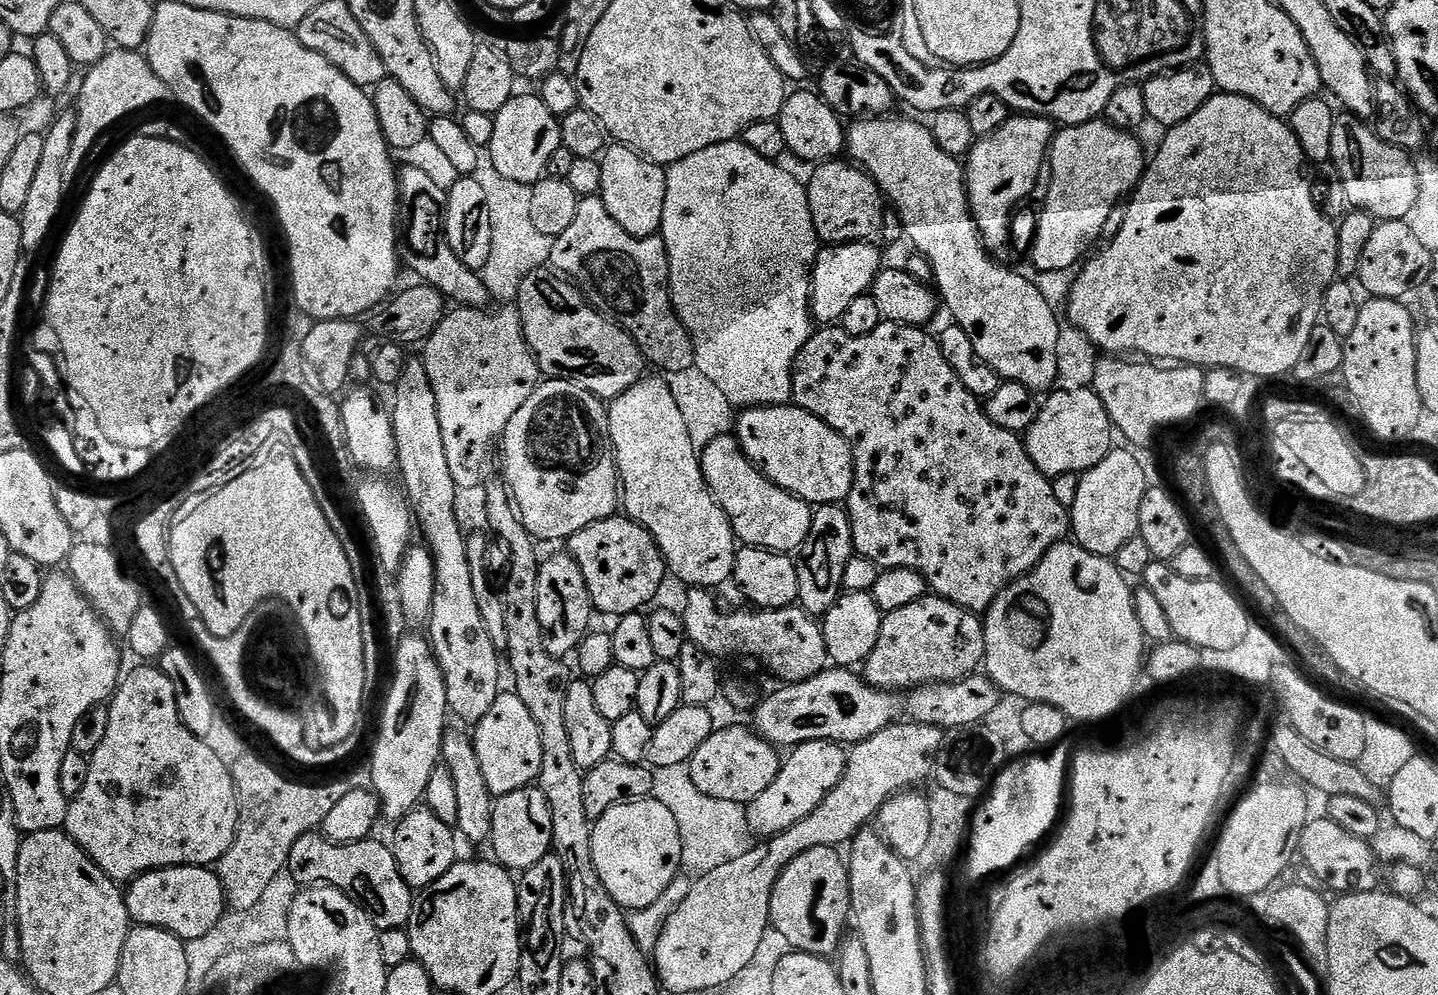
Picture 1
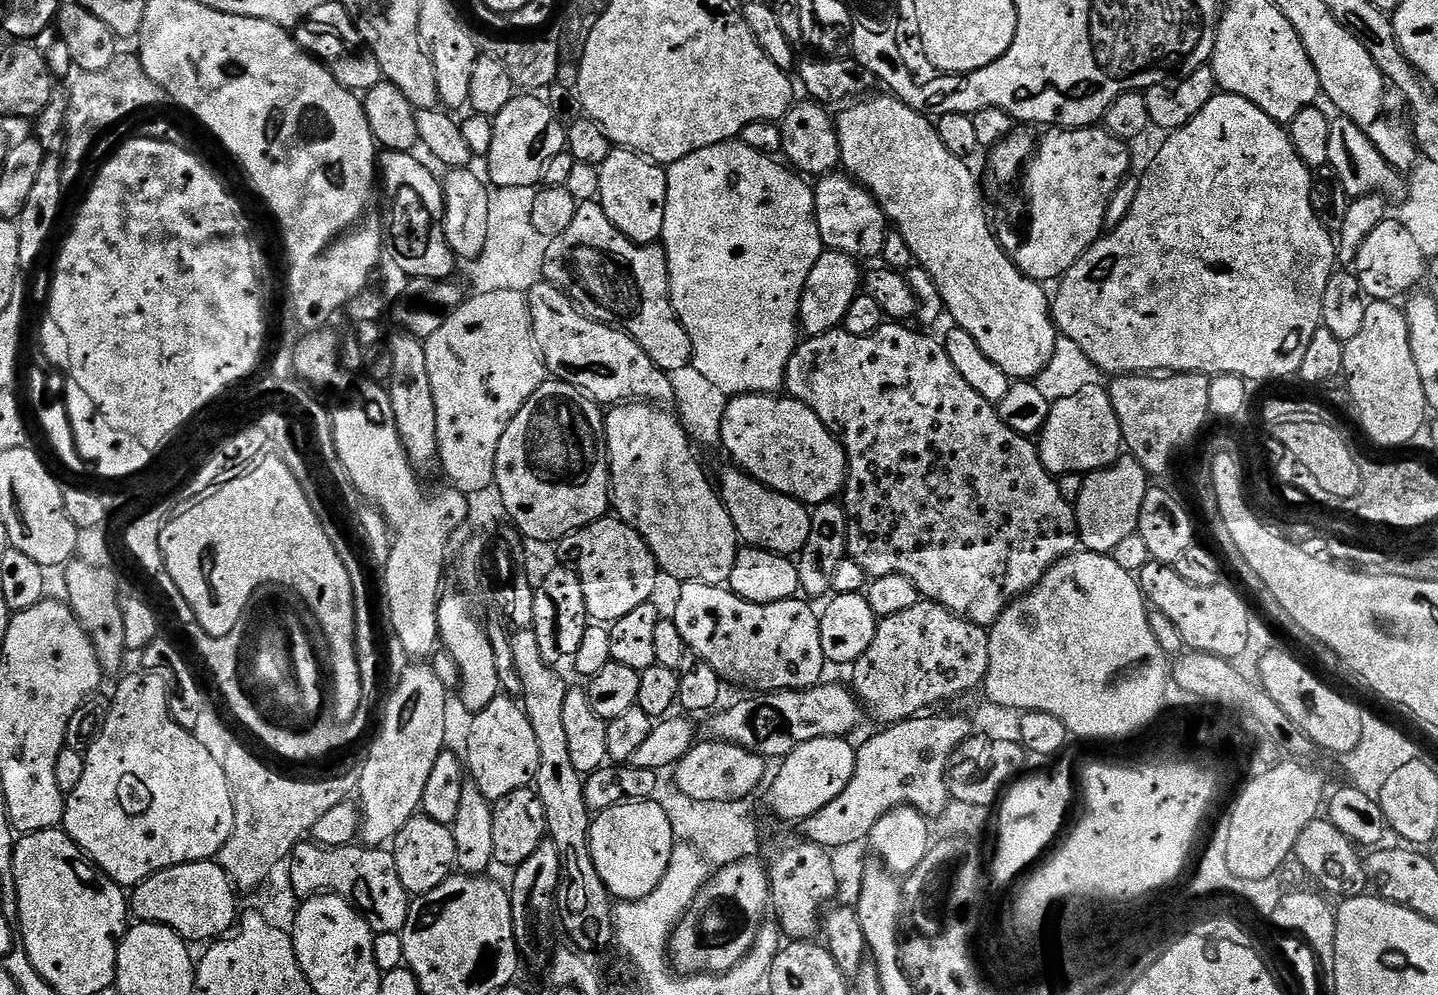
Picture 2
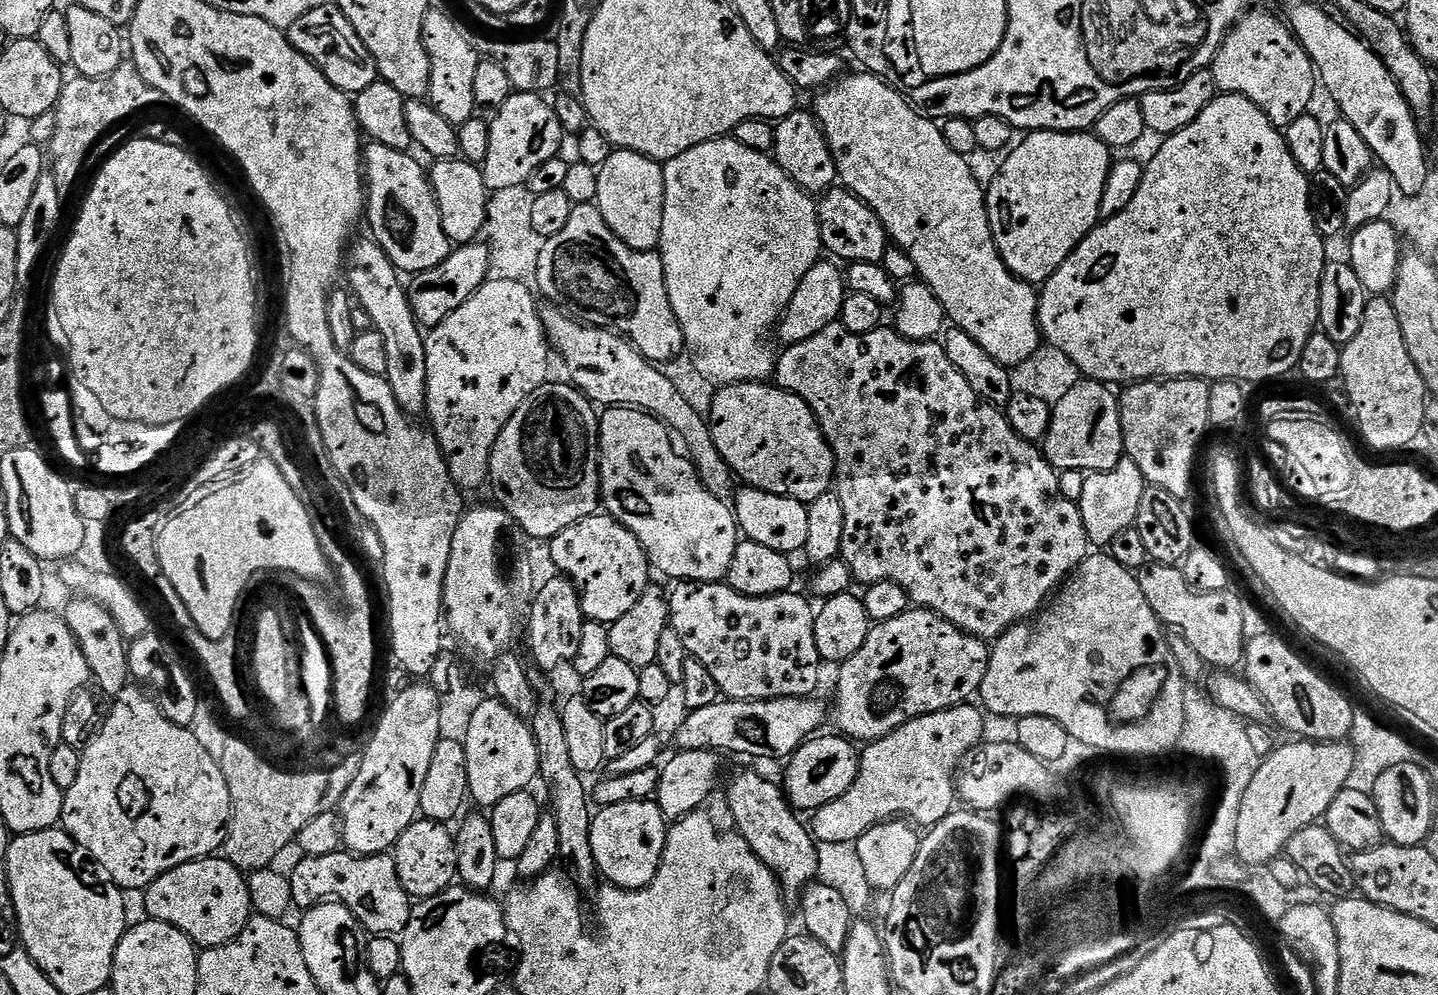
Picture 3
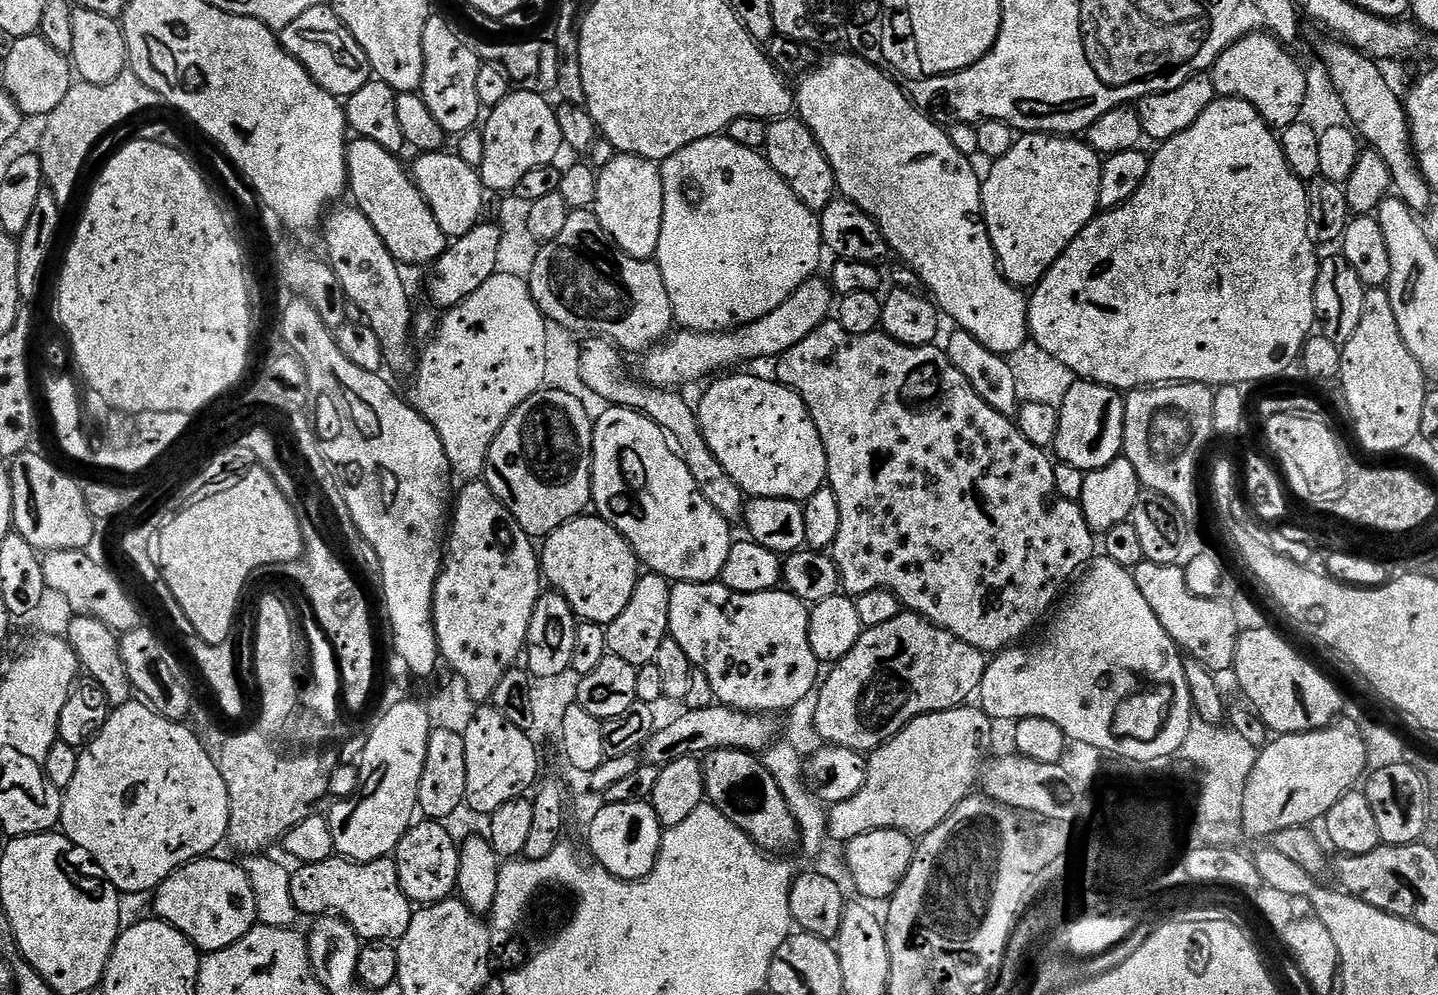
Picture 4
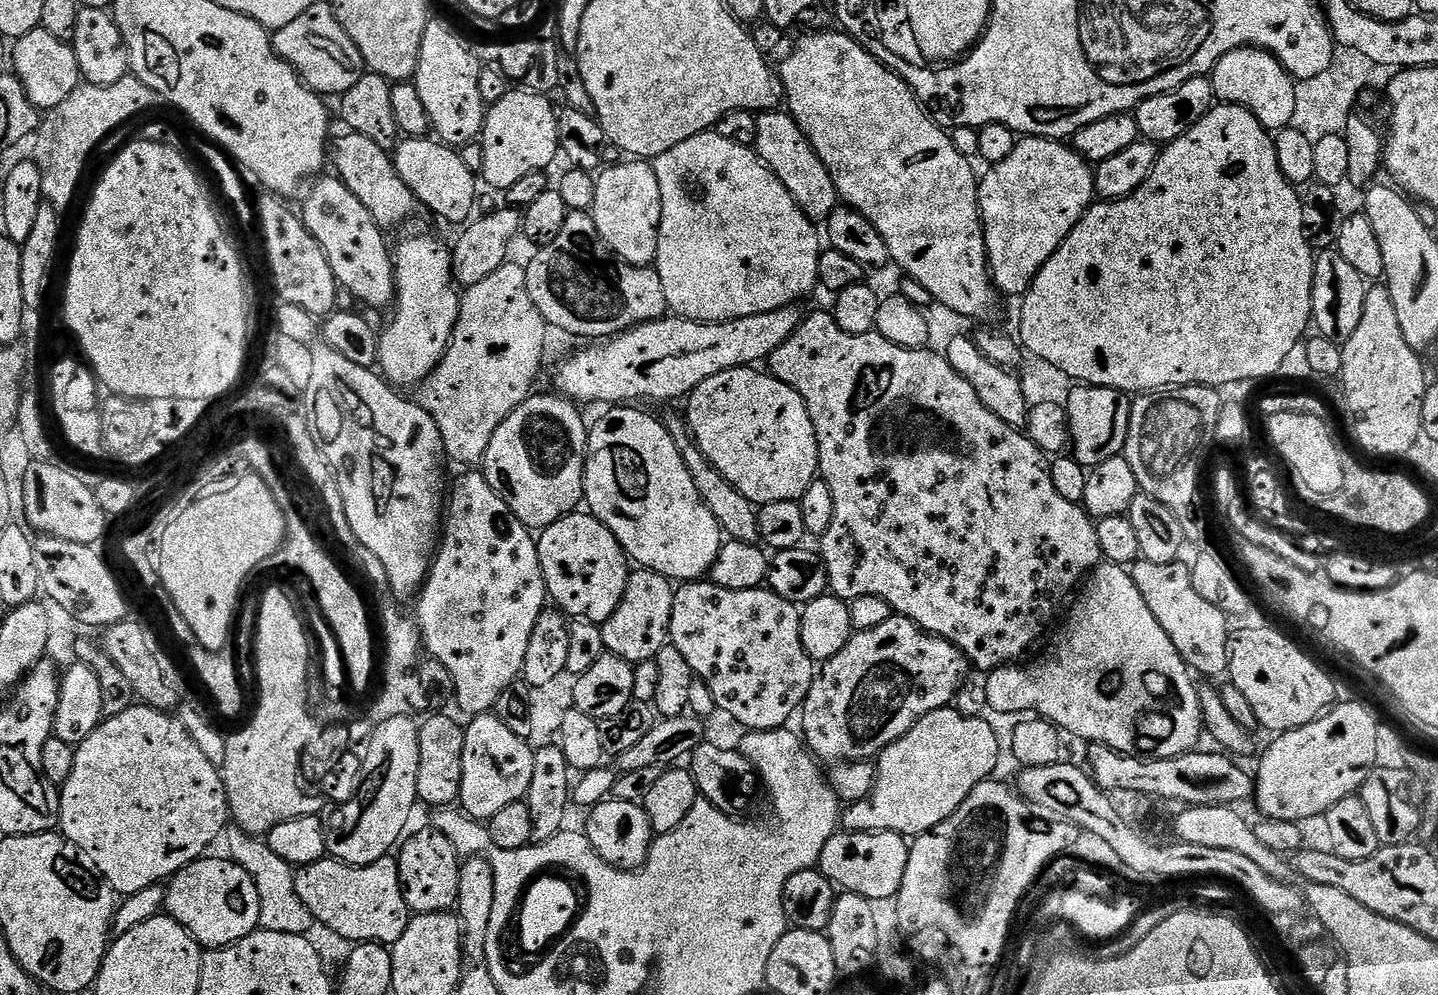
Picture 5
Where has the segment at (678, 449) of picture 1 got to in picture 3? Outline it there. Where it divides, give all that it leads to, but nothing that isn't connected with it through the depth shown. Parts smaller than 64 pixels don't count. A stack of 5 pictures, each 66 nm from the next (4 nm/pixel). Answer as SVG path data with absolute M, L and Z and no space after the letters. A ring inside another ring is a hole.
M612 406L605 412L608 413L599 417L600 499L603 511L634 534L648 556L649 565L655 571L657 568L662 575L669 576L672 582L715 584L723 581L730 570L730 562L734 562L734 550L738 543L735 511L702 486L691 459L678 451L662 421L639 408Z

